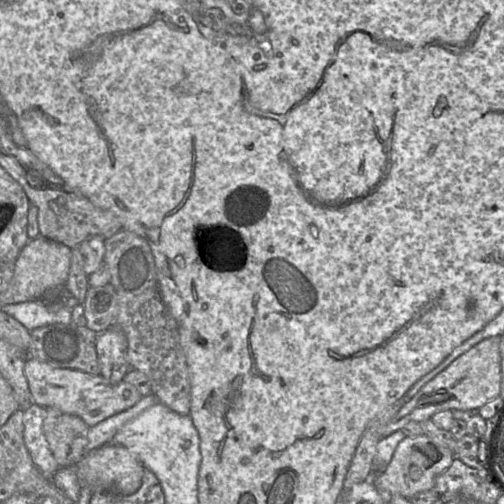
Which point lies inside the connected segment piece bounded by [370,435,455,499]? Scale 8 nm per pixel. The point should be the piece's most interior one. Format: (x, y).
(417, 461)

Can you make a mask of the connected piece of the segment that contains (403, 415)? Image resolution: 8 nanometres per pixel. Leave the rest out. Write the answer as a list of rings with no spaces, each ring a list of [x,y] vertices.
[[[500,337],[485,339],[456,358],[446,369],[426,383],[383,428],[382,437],[401,430],[411,421],[423,422],[445,410],[474,410],[496,399],[501,390]]]

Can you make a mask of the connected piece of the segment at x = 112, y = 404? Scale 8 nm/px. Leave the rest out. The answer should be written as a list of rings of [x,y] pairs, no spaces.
[[[27,358],[24,374],[30,391],[30,404],[79,416],[89,426],[133,407],[143,397],[133,384],[124,381],[110,383],[99,373],[54,367],[35,358]]]

